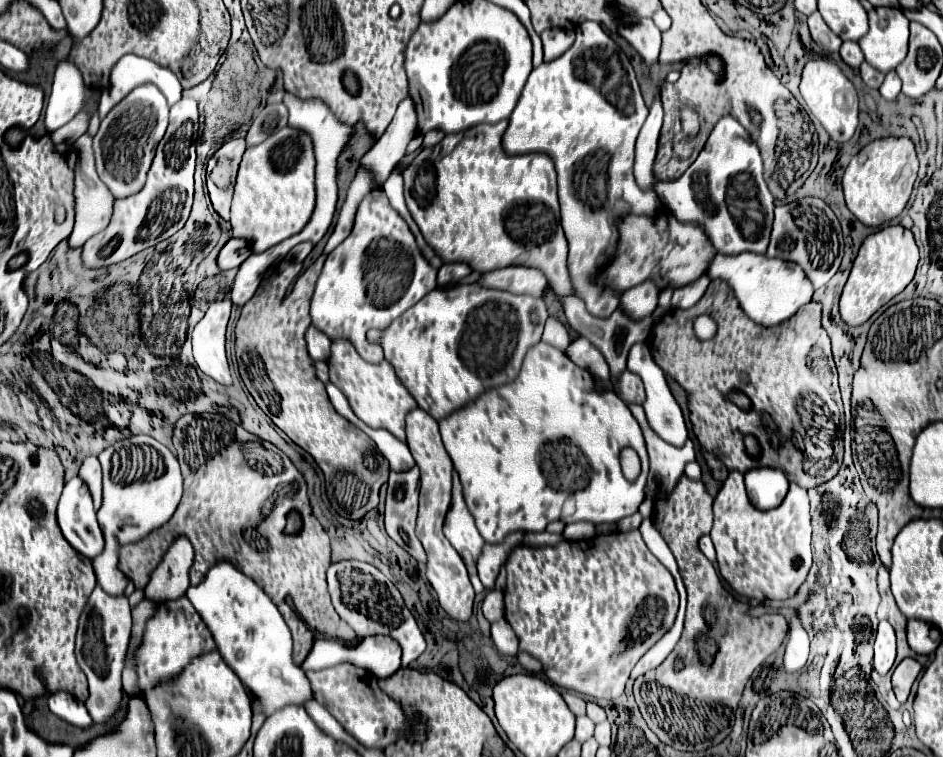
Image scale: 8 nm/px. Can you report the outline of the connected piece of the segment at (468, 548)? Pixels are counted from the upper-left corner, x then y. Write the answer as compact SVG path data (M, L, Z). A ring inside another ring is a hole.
M453 471L453 501L451 501L451 509L445 517L443 533L449 539L449 543L455 547L455 551L459 551L459 555L469 571L469 579L475 587L475 593L483 593L485 587L481 585L481 581L477 577L475 561L481 555L481 547L485 545L485 541L481 539L481 535L475 527L475 521L473 521L471 513L467 511L467 505L461 495L461 483L459 483L455 471Z

